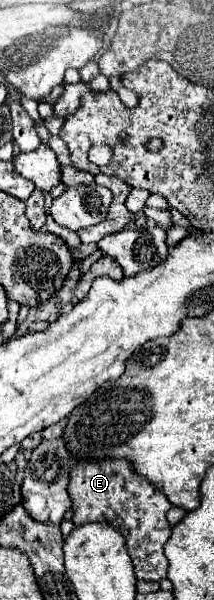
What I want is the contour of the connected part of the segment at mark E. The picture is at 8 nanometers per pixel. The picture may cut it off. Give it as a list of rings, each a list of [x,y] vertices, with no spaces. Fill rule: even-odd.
[[[88,461],[72,467],[68,491],[72,497],[72,521],[76,527],[92,521],[110,523],[124,535],[138,579],[160,581],[166,577],[168,561],[162,549],[172,531],[166,519],[172,503],[164,497],[164,493],[160,493],[160,489],[152,489],[148,481],[136,477],[128,469],[128,461]]]

